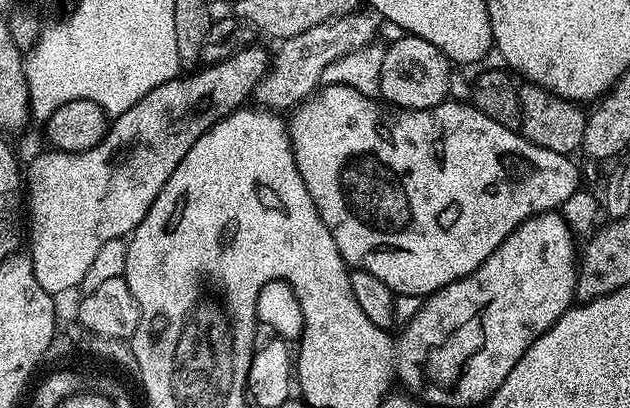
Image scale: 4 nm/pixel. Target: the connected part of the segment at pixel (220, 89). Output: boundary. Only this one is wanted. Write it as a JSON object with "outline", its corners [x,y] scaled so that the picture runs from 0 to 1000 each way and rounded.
{"outline":[[[410,113],[384,118],[351,152],[317,164],[308,181],[292,184],[237,221],[237,230],[198,270],[198,279],[175,297],[170,336],[154,358],[133,373],[73,368],[44,412],[41,404],[40,490],[46,502],[46,588],[49,578],[46,625],[52,672],[59,672],[59,691],[65,691],[73,716],[92,721],[111,706],[124,708],[148,632],[154,632],[154,613],[160,613],[160,603],[175,588],[206,581],[230,534],[237,505],[243,505],[262,446],[268,446],[268,426],[275,426],[287,387],[300,377],[306,348],[313,348],[313,338],[324,333],[348,294],[387,262],[390,245],[386,243],[390,235],[394,243],[403,228],[425,164],[427,127],[421,120]]]}

